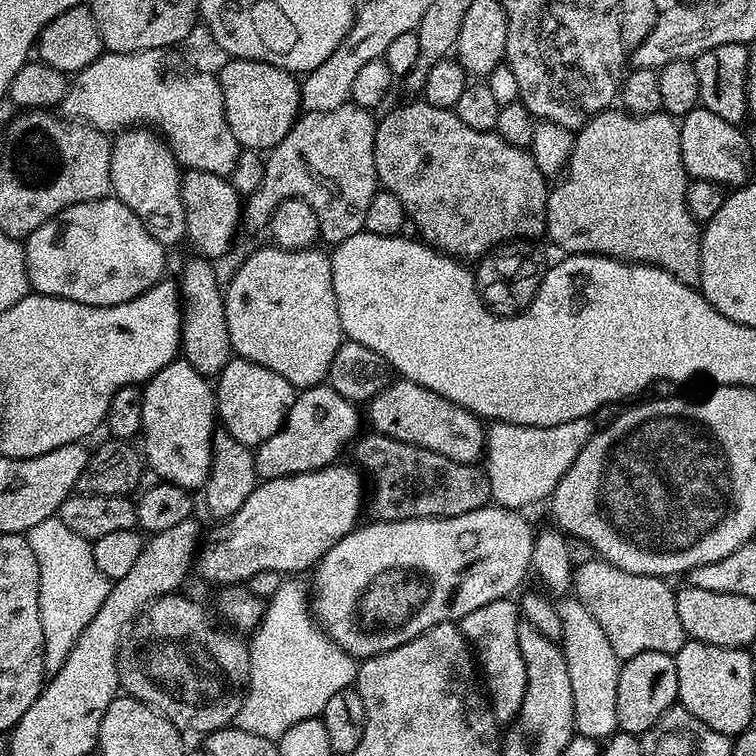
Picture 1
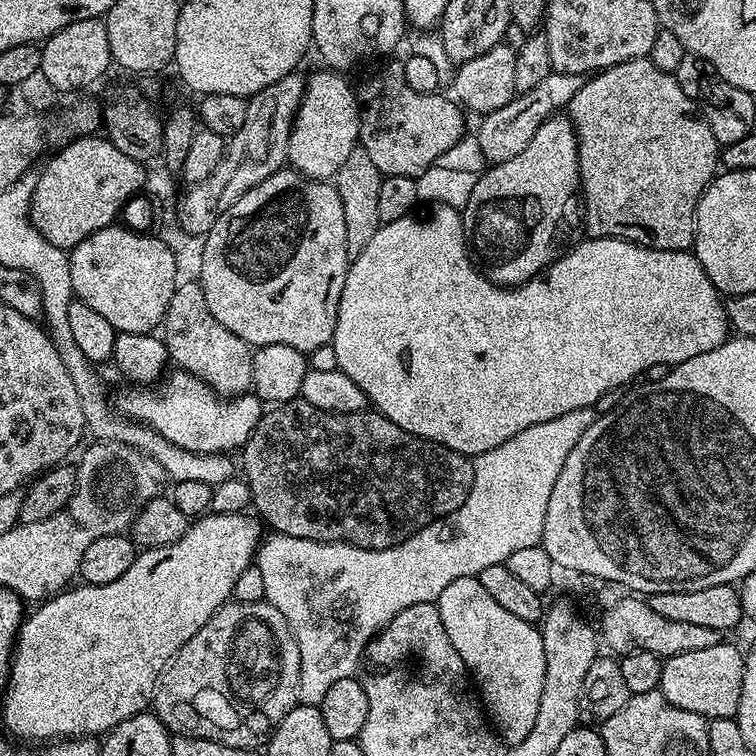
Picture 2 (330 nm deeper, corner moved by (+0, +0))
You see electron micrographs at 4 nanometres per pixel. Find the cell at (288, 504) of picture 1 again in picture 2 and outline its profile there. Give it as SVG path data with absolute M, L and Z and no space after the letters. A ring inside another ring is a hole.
M217 512L205 514L195 522L189 523L186 534L182 534L182 538L178 538L178 542L174 542L171 546L143 549L130 566L130 570L126 570L126 574L122 574L122 578L114 578L114 582L106 582L105 584L81 583L80 588L72 586L65 591L56 593L51 598L45 599L37 607L41 608L33 616L31 613L20 625L20 634L16 638L12 658L12 671L8 678L8 687L2 692L2 696L4 696L4 724L13 732L11 735L20 742L55 742L65 738L96 738L101 734L111 732L113 728L126 722L126 718L145 711L153 703L160 675L164 673L169 662L176 657L180 647L186 642L190 642L190 638L194 638L194 634L198 634L198 630L202 630L202 626L206 626L209 618L223 604L232 600L234 582L238 582L242 570L246 570L246 566L253 564L256 559L257 551L262 543L260 528L262 529L261 521L252 514L242 512L238 514L218 514Z

